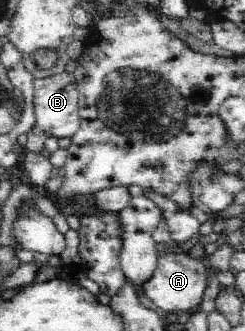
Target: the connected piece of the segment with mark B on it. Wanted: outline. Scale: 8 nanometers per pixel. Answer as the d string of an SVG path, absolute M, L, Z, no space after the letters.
M63 71L53 77L35 79L33 87L37 127L48 135L70 138L80 125L74 75Z

